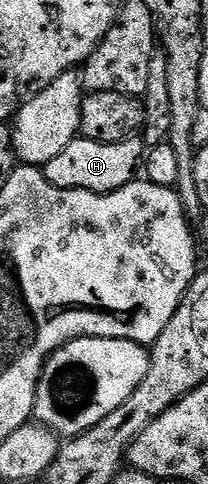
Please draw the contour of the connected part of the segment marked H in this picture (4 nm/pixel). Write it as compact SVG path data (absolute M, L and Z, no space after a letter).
M140 136L128 137L119 143L99 143L78 139L73 141L55 159L51 159L43 167L48 181L57 189L78 189L92 193L110 193L119 191L127 183L131 183L142 168L147 146Z

